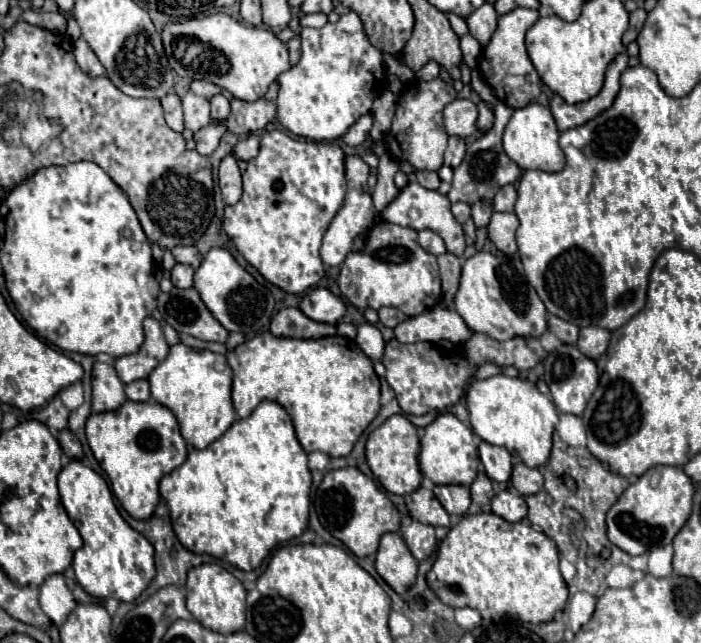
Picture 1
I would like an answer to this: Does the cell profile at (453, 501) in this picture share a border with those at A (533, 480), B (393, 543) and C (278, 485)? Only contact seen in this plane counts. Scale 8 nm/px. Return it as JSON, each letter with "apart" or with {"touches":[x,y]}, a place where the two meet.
{"A":"apart","B":"apart","C":"apart"}

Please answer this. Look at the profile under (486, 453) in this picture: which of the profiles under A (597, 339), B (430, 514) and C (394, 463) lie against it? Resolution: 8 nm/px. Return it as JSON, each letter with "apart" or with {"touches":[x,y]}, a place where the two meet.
{"A":"apart","B":"apart","C":"apart"}

